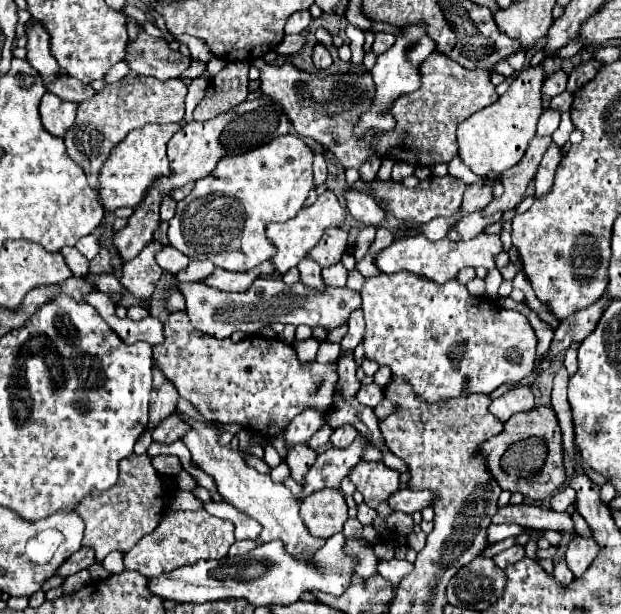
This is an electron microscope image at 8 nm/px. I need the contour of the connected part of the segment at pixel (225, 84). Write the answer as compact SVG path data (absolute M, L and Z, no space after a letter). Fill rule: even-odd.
M229 61L227 67L213 77L207 97L197 105L195 121L213 119L233 109L235 105L243 103L249 95L247 73L249 73L247 61Z

